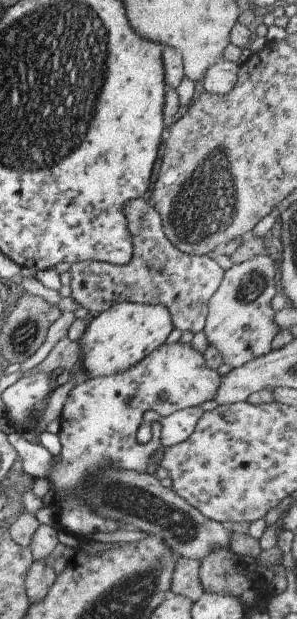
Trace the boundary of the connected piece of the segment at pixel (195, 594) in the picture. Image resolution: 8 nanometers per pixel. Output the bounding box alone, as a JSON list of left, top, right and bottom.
[170,558,202,603]

